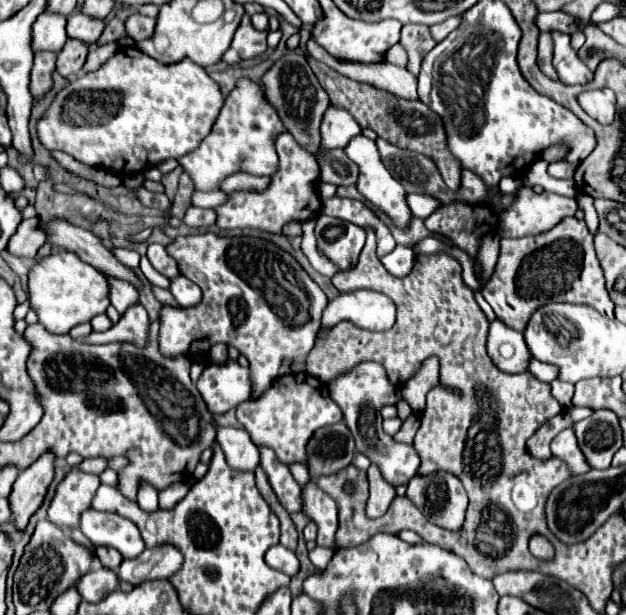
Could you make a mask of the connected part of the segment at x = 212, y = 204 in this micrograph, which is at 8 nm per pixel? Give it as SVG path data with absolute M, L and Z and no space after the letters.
M216 190L216 192L194 192L192 204L202 206L202 208L216 208L228 200L228 194Z

